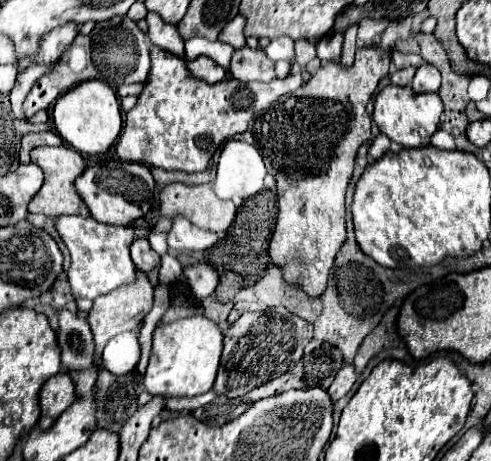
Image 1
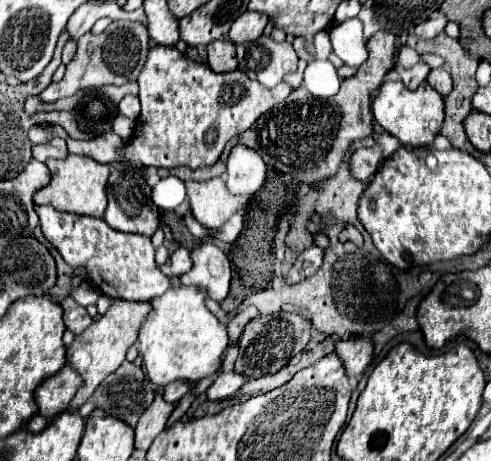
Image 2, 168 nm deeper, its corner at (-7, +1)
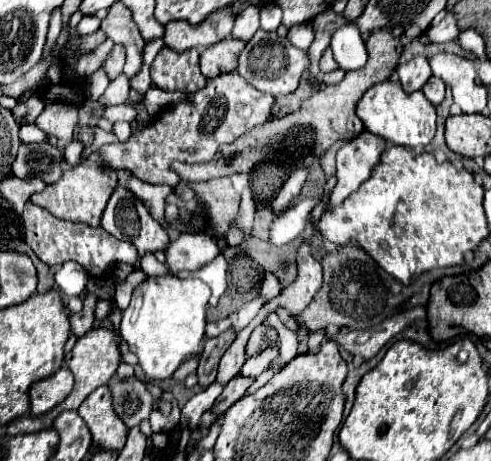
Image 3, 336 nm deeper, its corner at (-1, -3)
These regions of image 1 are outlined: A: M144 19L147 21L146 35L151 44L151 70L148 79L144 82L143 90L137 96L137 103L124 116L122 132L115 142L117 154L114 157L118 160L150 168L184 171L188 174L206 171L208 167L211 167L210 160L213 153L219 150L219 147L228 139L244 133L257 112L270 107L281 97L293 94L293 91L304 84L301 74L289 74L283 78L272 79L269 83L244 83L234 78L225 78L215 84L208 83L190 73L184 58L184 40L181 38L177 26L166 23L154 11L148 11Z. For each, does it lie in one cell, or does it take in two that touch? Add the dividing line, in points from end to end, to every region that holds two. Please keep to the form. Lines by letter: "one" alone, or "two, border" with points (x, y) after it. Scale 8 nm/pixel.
A: two, border (151, 46), (159, 46), (183, 57)

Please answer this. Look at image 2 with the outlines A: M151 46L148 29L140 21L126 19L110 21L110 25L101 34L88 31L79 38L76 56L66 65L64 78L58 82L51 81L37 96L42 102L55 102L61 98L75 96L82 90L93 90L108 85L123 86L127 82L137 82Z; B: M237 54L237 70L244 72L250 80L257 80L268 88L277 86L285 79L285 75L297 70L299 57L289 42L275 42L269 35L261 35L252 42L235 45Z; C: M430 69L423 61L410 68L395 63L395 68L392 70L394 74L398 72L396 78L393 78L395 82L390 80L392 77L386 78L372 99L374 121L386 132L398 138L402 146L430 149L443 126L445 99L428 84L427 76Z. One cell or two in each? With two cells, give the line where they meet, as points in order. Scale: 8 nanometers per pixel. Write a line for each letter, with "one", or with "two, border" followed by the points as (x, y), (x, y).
A: one
B: one
C: two, border (396, 78), (410, 89), (415, 88), (422, 81), (426, 81)

